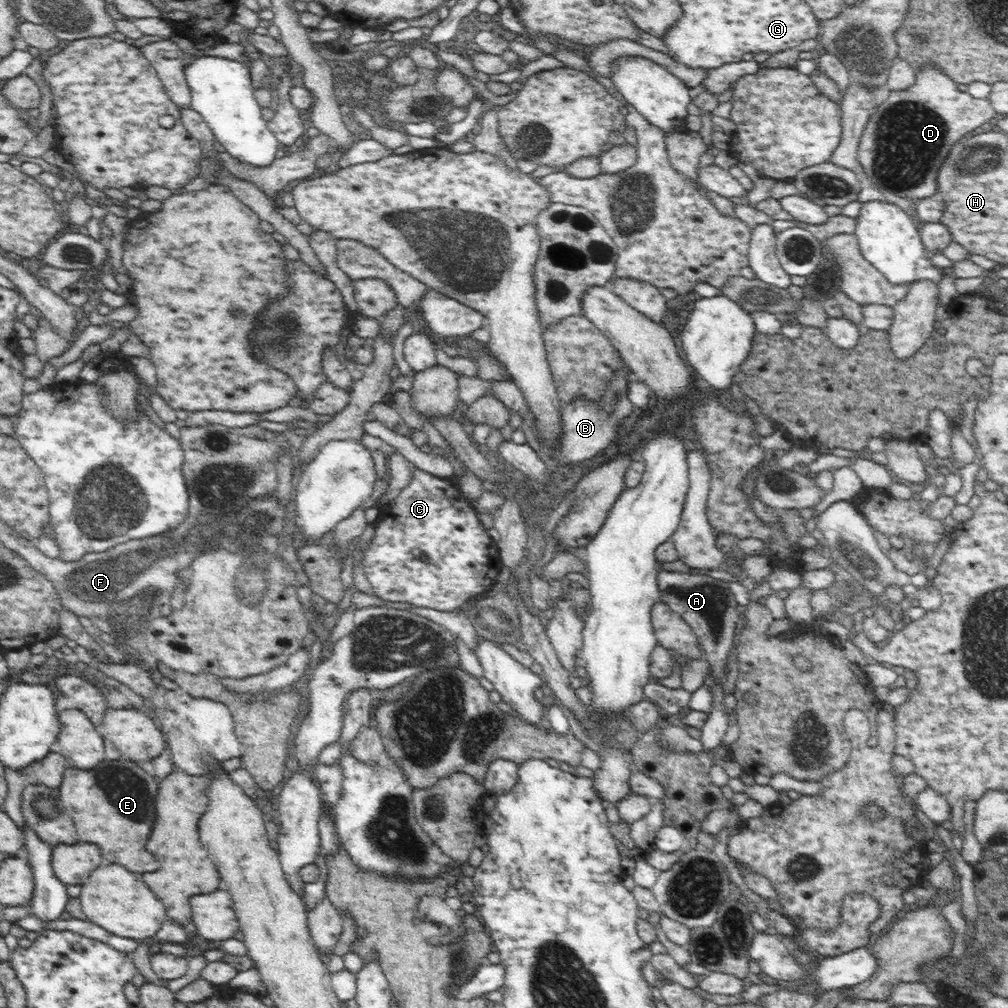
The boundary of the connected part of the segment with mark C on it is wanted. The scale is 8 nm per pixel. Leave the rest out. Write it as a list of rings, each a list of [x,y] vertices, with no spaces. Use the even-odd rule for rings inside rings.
[[[411,465],[413,477],[409,484],[404,487],[399,496],[386,507],[380,507],[378,520],[374,522],[375,535],[371,543],[364,550],[363,570],[366,578],[369,580],[372,591],[379,596],[380,599],[389,600],[392,602],[408,602],[413,606],[422,606],[422,608],[434,608],[440,612],[452,612],[462,604],[473,597],[479,596],[487,592],[491,584],[499,578],[502,564],[497,551],[497,543],[488,535],[487,529],[478,519],[477,511],[471,506],[471,503],[463,496],[456,484],[448,481],[446,478],[436,477],[428,472],[422,471]]]

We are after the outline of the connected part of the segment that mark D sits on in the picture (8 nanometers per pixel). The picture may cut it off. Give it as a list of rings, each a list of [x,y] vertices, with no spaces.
[[[935,64],[920,65],[916,71],[916,80],[906,90],[892,90],[888,98],[872,111],[858,147],[857,159],[865,174],[877,188],[893,198],[925,199],[938,195],[936,174],[942,166],[942,160],[950,154],[950,148],[972,130],[980,130],[986,122],[996,119],[998,112],[987,99],[978,99],[968,91],[960,91],[958,85]]]

